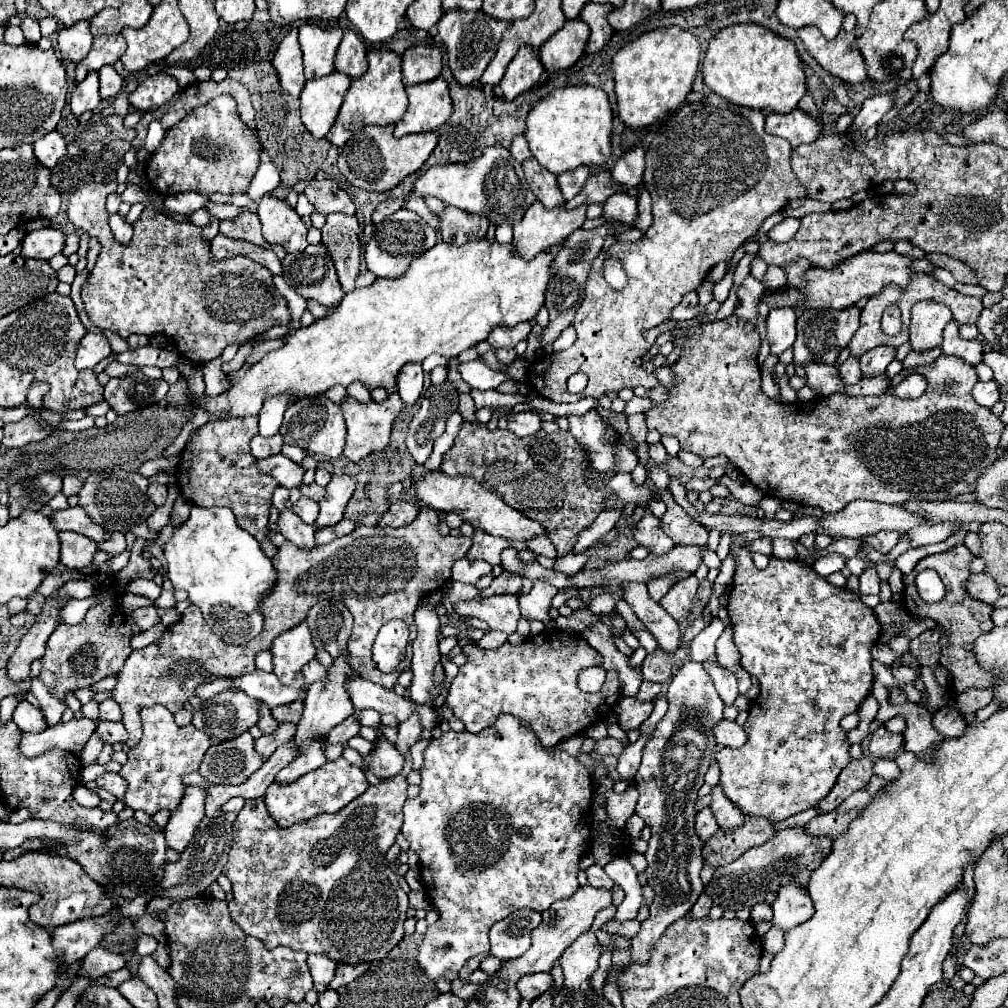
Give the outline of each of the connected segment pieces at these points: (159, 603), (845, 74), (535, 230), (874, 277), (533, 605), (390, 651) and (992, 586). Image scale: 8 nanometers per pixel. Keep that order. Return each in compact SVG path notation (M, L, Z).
M162 590L160 598L156 600L156 608L164 608L164 610L168 610L168 608L174 608L174 606L176 606L174 592L172 592L172 590Z
M846 14L842 28L834 40L826 40L816 26L804 26L798 30L798 38L818 60L818 64L832 76L850 84L866 80L866 64L860 50L856 48L854 26L856 16Z
M534 202L522 220L514 224L514 244L518 254L534 258L538 252L564 242L574 230L584 224L586 208L588 206L582 204L572 210L566 206L546 210L540 202Z
M864 250L862 254L856 254L852 258L846 258L846 262L840 262L832 270L826 268L810 268L804 272L806 286L800 288L800 292L806 296L804 304L796 306L798 310L828 310L828 308L848 308L856 304L862 296L876 296L884 286L896 284L904 288L910 282L910 276L914 274L910 268L910 258L900 256L896 252L874 252Z
M534 582L532 590L524 596L520 596L520 612L528 620L540 620L548 624L552 618L548 616L552 608L552 598L556 596L556 588L550 586L548 582Z
M392 620L384 624L376 636L372 658L378 670L394 672L400 660L406 656L408 644L408 626L400 620Z
M986 572L972 574L972 576L968 578L968 582L966 582L966 592L968 592L972 598L976 598L976 600L980 600L980 602L988 602L988 604L994 604L994 602L1000 598L1000 594L998 594L998 584L996 584L992 578L988 578Z

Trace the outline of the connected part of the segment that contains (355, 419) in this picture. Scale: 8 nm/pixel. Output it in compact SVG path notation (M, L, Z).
M398 392L388 394L388 398L384 402L374 402L370 400L368 404L360 404L356 402L352 396L346 396L346 400L340 404L342 412L344 412L344 420L348 426L348 436L346 436L346 446L344 446L344 456L350 458L352 462L358 462L360 458L366 458L372 452L380 452L384 450L384 446L390 440L390 432L392 432L392 422L394 418L400 414L402 410L402 400L398 396Z

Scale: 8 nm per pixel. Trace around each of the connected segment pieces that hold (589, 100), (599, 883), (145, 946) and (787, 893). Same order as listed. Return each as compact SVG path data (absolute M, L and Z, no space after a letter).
M568 86L550 92L532 104L526 118L526 140L534 158L552 174L564 174L578 166L600 166L610 156L612 108L602 88Z
M594 864L594 866L590 866L590 868L586 870L586 874L588 874L588 884L590 884L590 886L594 886L594 888L606 888L606 890L612 890L614 882L606 876L606 872L604 872L604 868L602 868L602 866Z
M140 934L138 942L136 942L136 954L138 956L146 956L146 954L152 954L154 950L156 950L156 940L152 936Z
M796 884L782 886L774 902L772 926L788 932L790 928L806 922L814 914L814 904L808 890L798 888Z

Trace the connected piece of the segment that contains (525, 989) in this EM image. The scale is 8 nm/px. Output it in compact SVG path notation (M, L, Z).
M540 972L540 974L522 976L516 986L518 986L518 992L522 994L522 998L528 1000L528 1002L532 1002L532 1000L538 998L540 994L552 990L552 988L554 988L554 982L552 982L550 972Z

